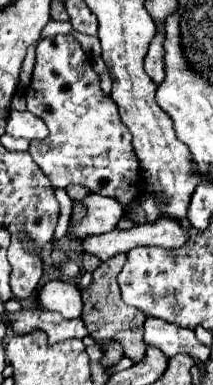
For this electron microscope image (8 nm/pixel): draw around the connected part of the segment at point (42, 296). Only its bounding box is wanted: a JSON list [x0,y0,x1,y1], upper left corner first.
[37,279,83,319]

